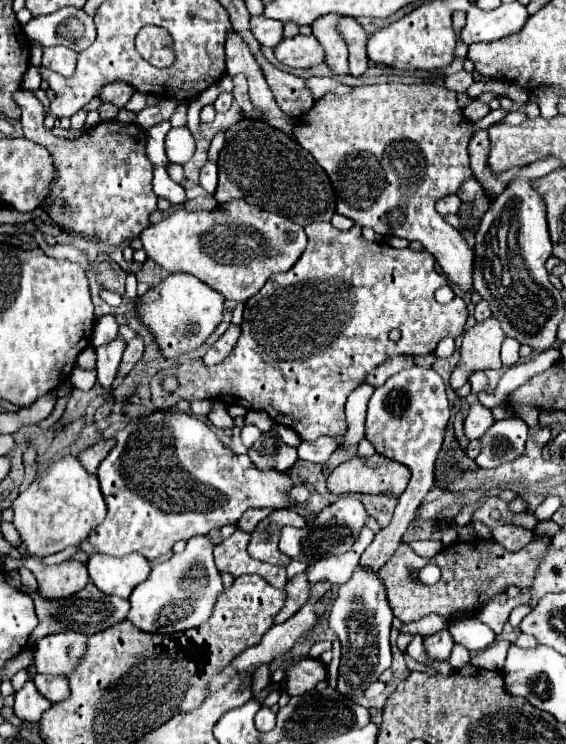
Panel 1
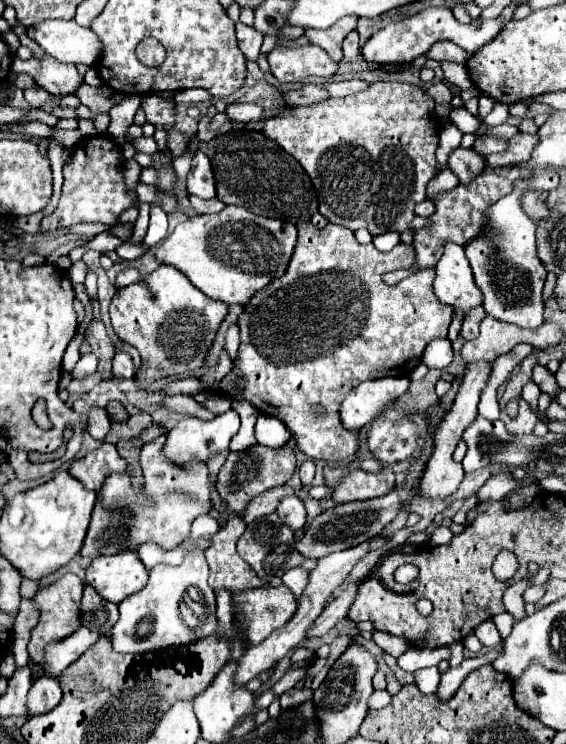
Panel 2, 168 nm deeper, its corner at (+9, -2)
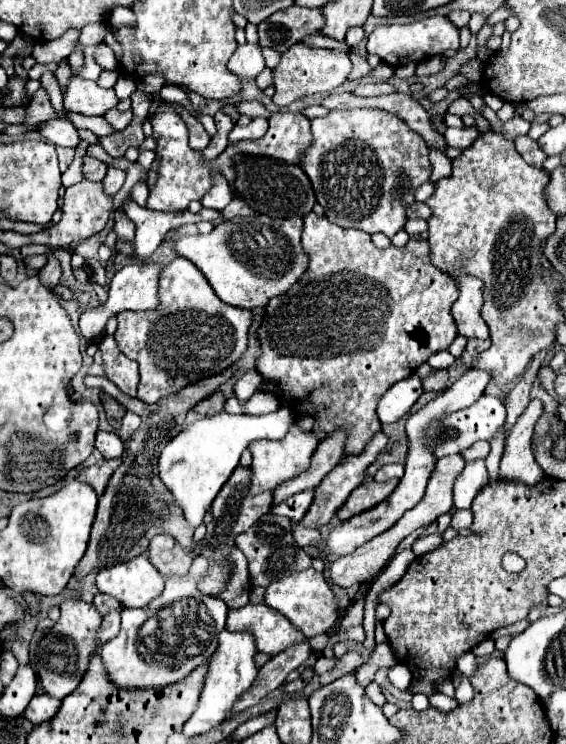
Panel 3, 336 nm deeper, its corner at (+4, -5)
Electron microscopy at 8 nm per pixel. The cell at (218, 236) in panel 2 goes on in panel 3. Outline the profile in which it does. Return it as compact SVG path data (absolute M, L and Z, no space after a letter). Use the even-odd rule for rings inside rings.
M268 215L236 217L216 225L208 235L182 235L172 249L194 263L208 279L214 293L228 305L254 309L286 293L304 273L308 259L300 245L302 217L270 219Z

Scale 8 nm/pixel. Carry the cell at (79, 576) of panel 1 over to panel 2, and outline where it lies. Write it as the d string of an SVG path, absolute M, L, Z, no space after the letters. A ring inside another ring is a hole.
M65 574L59 578L53 586L47 586L35 594L35 602L41 608L41 618L39 624L31 630L31 640L29 640L29 656L35 664L45 664L45 646L55 640L63 640L65 636L71 636L77 628L81 628L81 618L79 618L79 608L81 608L81 596L83 596L83 582L75 574Z

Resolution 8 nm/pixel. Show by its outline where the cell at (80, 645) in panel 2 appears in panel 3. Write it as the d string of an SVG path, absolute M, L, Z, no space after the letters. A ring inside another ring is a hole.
M112 611L112 615L106 615L100 629L98 629L98 635L96 635L96 643L98 647L102 647L106 641L114 639L120 631L120 611Z

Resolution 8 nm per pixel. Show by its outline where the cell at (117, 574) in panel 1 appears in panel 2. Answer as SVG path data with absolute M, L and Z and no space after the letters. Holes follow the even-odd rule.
M121 552L113 556L99 556L87 568L87 584L93 586L101 598L121 604L131 594L139 592L149 578L135 552Z

